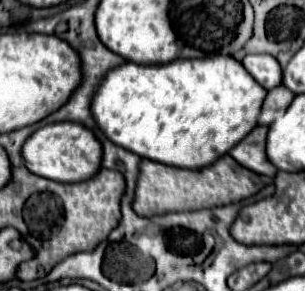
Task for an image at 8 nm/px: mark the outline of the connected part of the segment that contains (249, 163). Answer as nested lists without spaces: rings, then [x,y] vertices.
[[[257,126],[245,140],[241,140],[229,154],[245,168],[263,174],[263,176],[275,176],[277,168],[271,166],[265,154],[267,144],[267,126]]]

